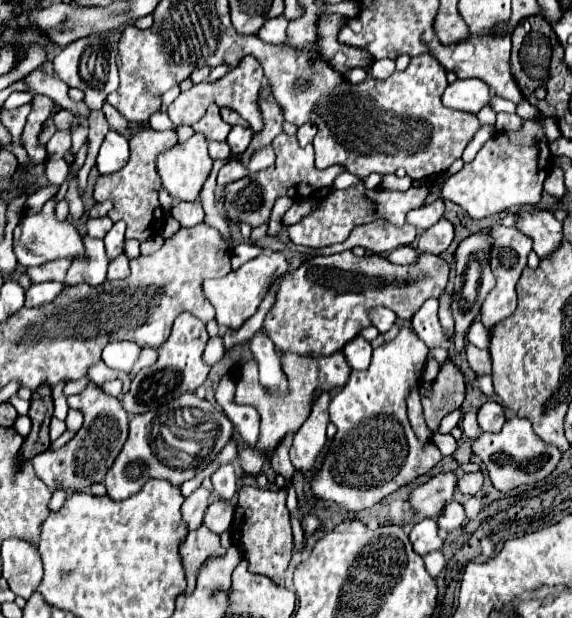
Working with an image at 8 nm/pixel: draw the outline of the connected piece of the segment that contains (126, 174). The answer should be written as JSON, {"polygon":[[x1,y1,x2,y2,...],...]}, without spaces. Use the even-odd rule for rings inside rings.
{"polygon":[[140,129,130,135,128,143,130,143,130,161,120,171,116,171,112,175,100,175,96,179,94,201,96,203,112,201,114,207,112,207,112,211,108,211,108,217,112,221,124,221,128,225,126,239,146,241,152,235,156,235,160,231,160,227,164,225,164,213,158,203,158,191,160,191,162,183,160,183,160,177,156,171,156,157,162,151,174,147,178,143,178,137,176,137,176,131]]}

